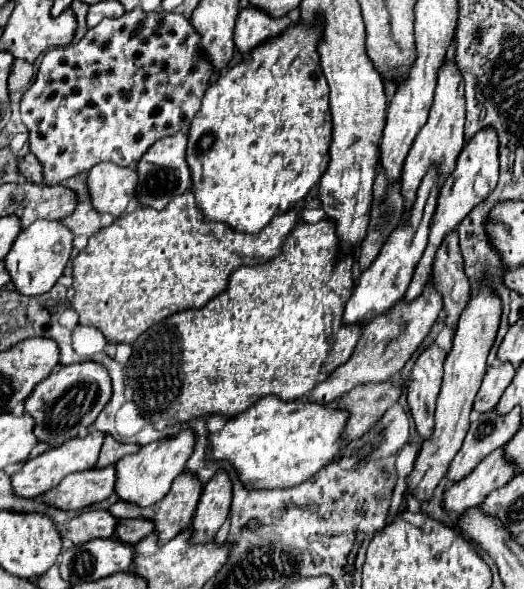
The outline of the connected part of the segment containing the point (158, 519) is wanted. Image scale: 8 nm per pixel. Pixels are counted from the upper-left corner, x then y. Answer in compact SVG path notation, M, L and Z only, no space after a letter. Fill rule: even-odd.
M184 471L182 475L178 475L178 479L174 479L170 493L168 493L162 501L158 501L158 503L154 503L154 505L150 505L150 507L140 507L140 505L130 503L130 501L116 501L108 511L110 511L112 515L116 515L118 519L144 517L144 519L154 521L156 531L158 531L158 535L160 535L158 541L160 541L160 543L166 543L166 541L170 541L174 535L182 533L186 527L190 527L194 509L196 509L198 499L200 499L200 493L202 493L202 481L198 479L198 475L192 473L192 471Z

